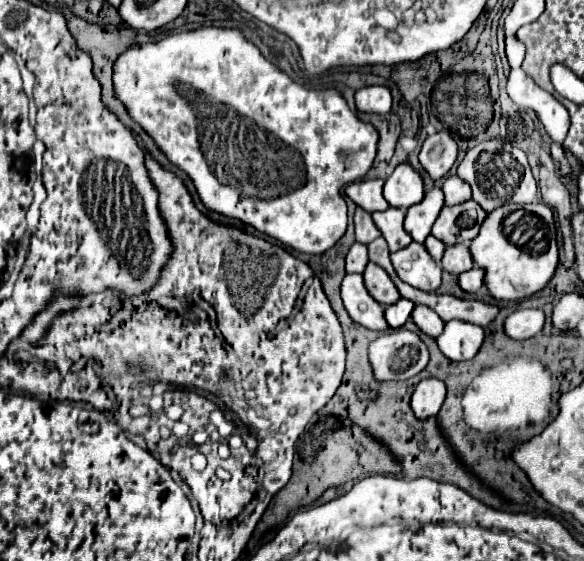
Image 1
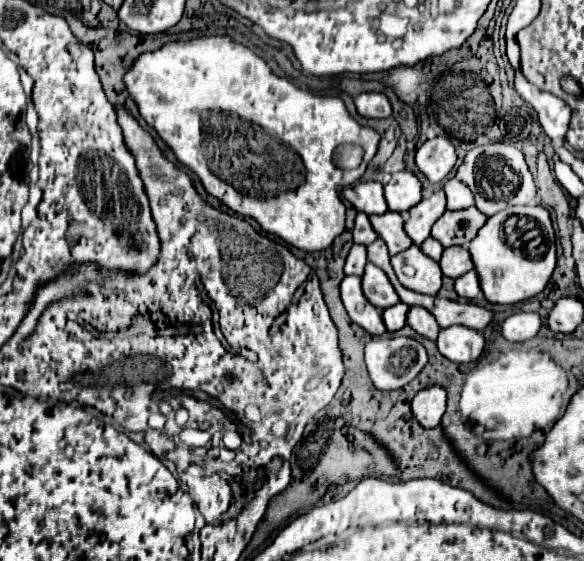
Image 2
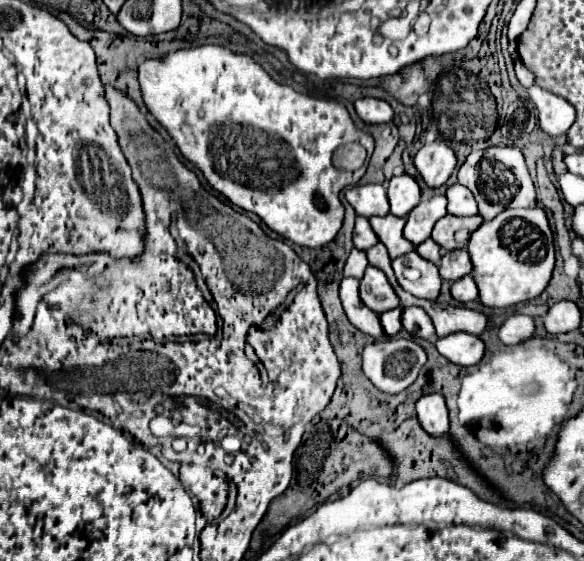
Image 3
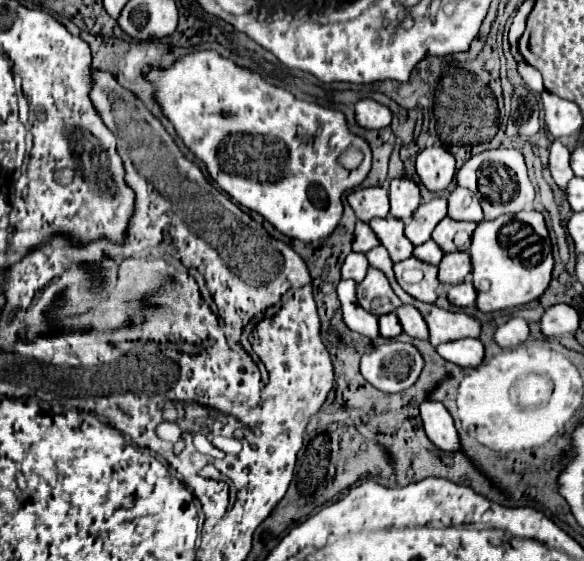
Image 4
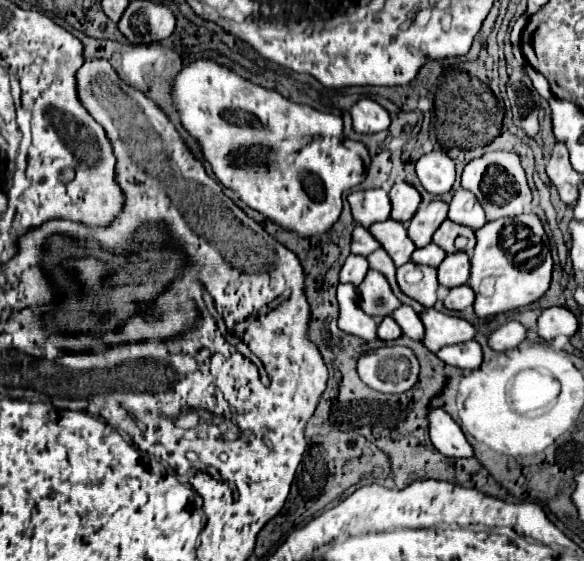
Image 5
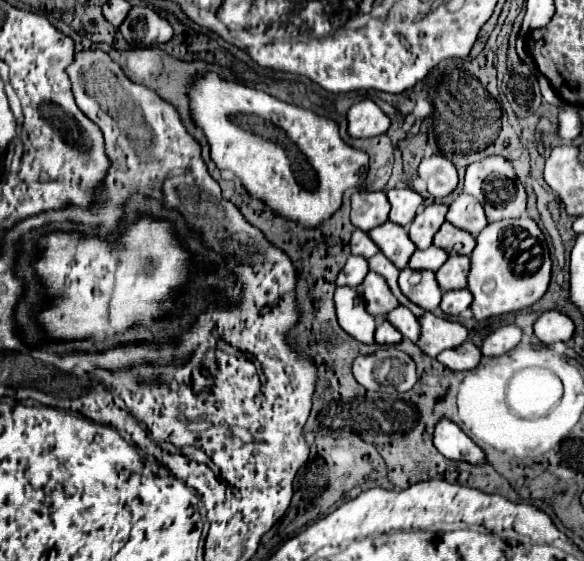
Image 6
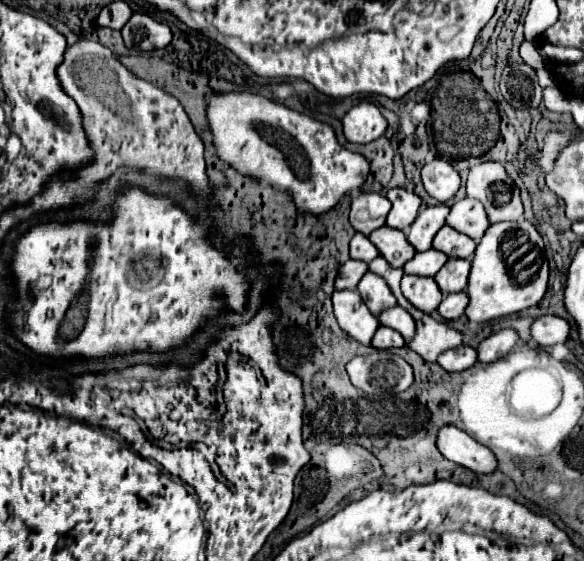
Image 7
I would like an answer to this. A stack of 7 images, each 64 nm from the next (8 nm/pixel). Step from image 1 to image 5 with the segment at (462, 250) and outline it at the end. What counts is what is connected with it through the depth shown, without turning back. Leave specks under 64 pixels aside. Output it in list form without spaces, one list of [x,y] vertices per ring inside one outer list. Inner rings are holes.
[[[466,252],[448,254],[446,260],[438,266],[438,282],[448,288],[466,284],[468,276],[470,276],[470,258]]]

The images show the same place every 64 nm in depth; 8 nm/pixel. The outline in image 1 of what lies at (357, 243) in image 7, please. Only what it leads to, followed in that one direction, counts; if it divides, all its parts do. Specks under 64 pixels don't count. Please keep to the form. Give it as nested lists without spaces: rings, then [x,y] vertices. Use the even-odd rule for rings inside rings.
[[[356,208],[354,226],[356,226],[356,240],[362,244],[370,244],[372,240],[376,240],[380,236],[380,230],[376,228],[370,212],[366,212],[362,208]]]

